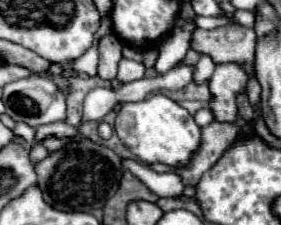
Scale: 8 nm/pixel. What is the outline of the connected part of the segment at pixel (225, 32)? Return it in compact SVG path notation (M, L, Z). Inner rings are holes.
M228 22L222 28L214 30L194 30L192 48L210 54L216 64L238 62L246 68L248 74L248 96L252 108L258 108L260 102L260 84L254 72L254 52L256 52L256 32L254 28L244 28L240 24Z

